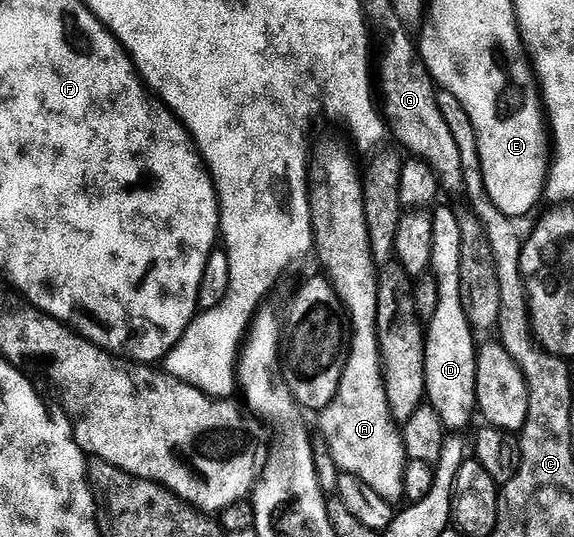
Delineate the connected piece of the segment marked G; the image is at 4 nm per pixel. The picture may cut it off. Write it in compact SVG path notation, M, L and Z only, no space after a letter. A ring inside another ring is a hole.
M397 27L389 37L389 46L385 49L385 58L379 69L379 91L385 95L383 115L388 128L397 136L397 141L405 149L410 149L414 158L420 159L433 170L440 188L460 190L464 186L463 159L459 159L459 147L451 135L451 127L443 119L443 111L439 111L437 94L439 86L433 80L432 73L425 66L418 46Z

